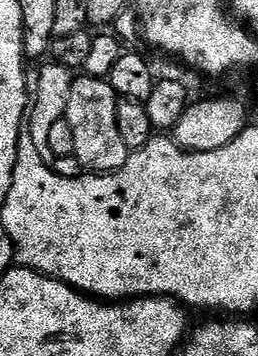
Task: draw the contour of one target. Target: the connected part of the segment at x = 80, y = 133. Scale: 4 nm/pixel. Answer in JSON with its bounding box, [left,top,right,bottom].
[64,74,130,173]

